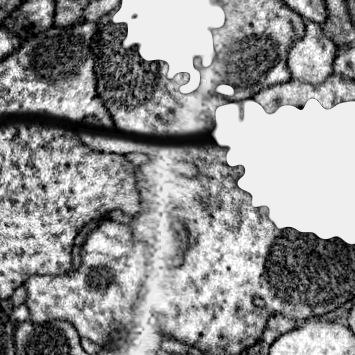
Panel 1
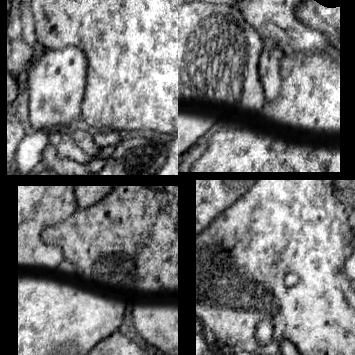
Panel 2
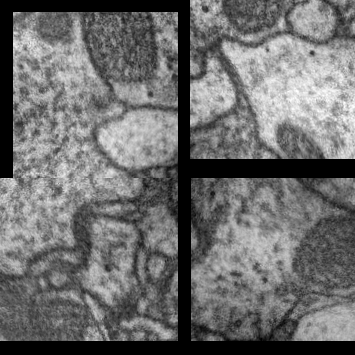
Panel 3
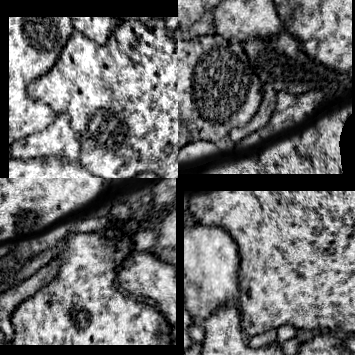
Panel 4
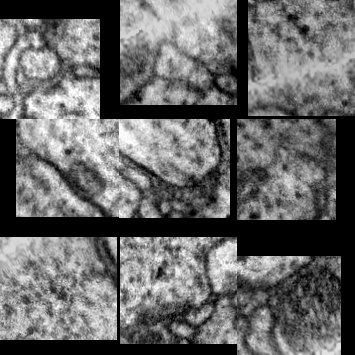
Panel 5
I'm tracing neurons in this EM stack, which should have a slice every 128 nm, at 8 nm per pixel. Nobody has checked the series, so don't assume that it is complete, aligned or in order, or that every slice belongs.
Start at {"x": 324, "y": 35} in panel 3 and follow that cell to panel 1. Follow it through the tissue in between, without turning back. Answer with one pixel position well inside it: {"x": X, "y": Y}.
{"x": 311, "y": 58}

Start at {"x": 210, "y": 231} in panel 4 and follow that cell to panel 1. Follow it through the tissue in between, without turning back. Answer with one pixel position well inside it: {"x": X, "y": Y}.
{"x": 98, "y": 299}

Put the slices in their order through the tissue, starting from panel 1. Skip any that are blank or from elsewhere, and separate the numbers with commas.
1, 3, 2, 5, 4

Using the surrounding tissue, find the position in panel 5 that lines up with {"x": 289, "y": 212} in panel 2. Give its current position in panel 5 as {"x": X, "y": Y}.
{"x": 26, "y": 209}

